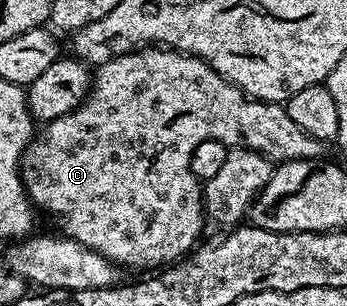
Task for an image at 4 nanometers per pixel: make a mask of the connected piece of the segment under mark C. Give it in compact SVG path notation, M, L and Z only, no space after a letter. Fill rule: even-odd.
M143 45L138 49L126 51L123 55L113 57L113 61L105 61L94 68L91 89L87 93L82 105L71 111L65 117L57 117L52 123L46 124L47 131L36 134L31 144L23 151L23 158L19 164L19 175L23 179L23 187L27 191L27 198L40 212L52 215L59 222L64 236L77 243L84 243L89 249L101 253L109 262L120 269L128 267L131 271L147 273L152 269L162 268L164 265L174 264L182 260L200 242L199 234L205 224L203 209L203 188L200 179L191 172L191 158L193 149L201 145L201 141L221 141L228 145L248 147L272 161L286 161L288 159L319 159L322 156L324 144L320 140L309 137L305 129L301 129L289 118L286 106L282 103L263 103L260 99L252 99L239 87L235 87L221 73L217 73L203 59L163 45Z

